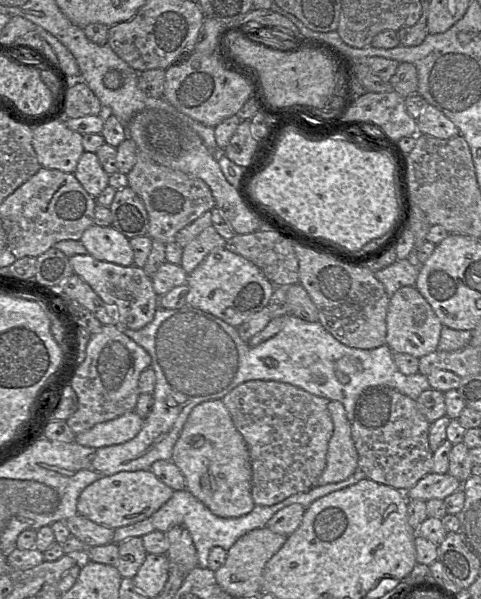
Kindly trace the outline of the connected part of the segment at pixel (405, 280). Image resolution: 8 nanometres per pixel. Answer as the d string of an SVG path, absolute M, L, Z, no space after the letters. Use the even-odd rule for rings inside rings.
M406 259L397 260L390 266L378 270L375 278L381 282L391 299L394 293L405 286L415 286L421 266L413 266Z

